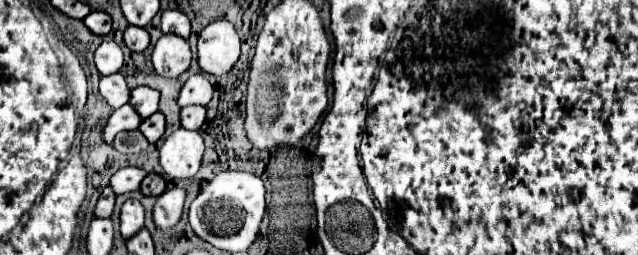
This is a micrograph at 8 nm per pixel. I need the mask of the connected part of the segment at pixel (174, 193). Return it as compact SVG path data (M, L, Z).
M176 186L160 194L154 204L154 224L162 230L176 226L182 216L184 200L186 200L186 190L176 188Z

